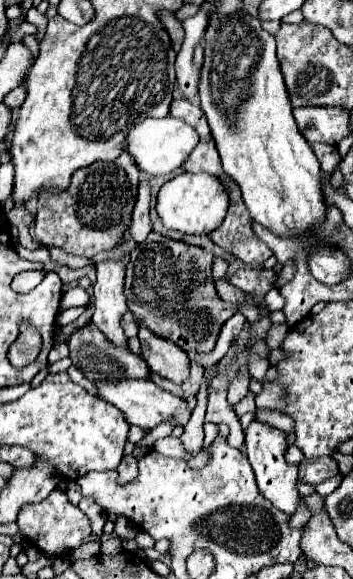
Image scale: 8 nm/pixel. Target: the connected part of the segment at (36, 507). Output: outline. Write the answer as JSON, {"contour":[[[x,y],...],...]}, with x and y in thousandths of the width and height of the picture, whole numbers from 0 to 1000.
{"contour":[[[198,831],[187,855],[178,848],[156,845],[127,865],[65,872],[59,883],[54,883],[54,889],[48,889],[48,907],[59,914],[59,924],[71,924],[110,948],[110,955],[122,955],[122,959],[133,959],[144,965],[195,959],[201,952],[212,952],[218,945],[229,945],[246,927],[258,927],[258,900],[218,876],[229,862],[227,839],[215,831]]]}

